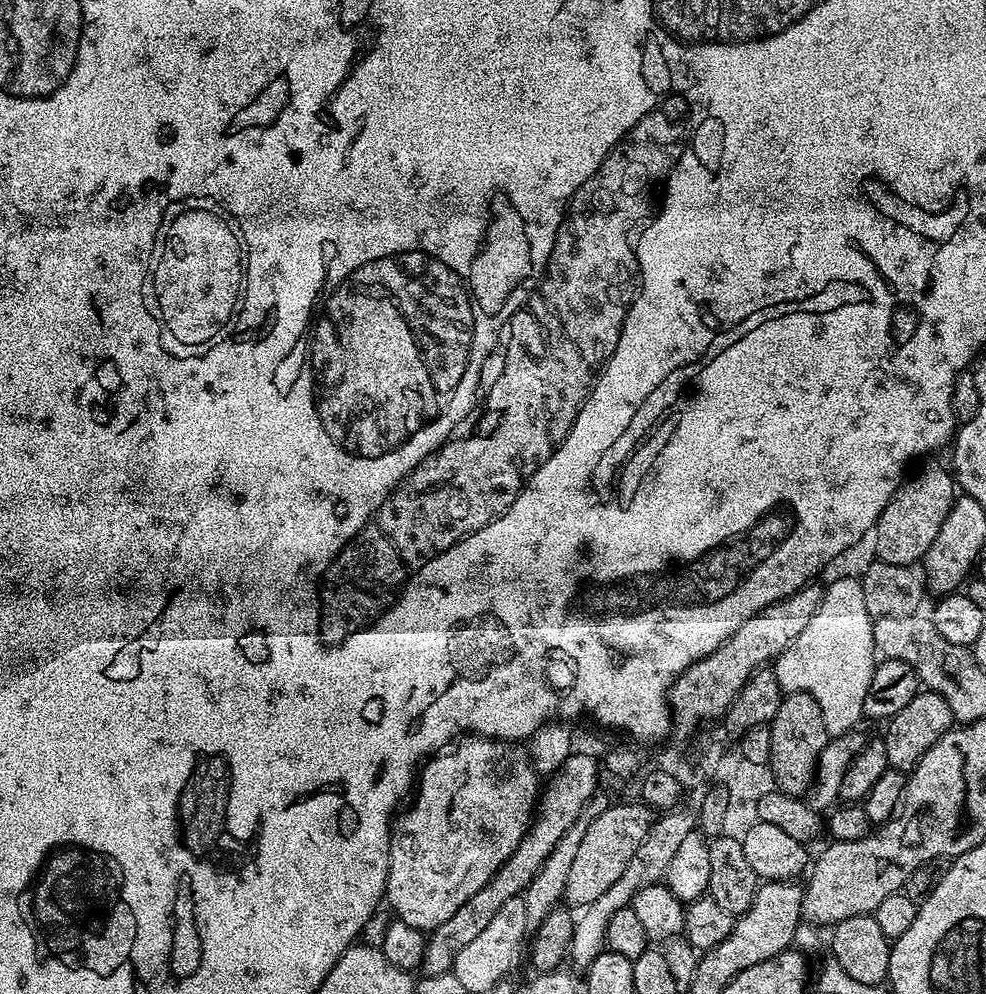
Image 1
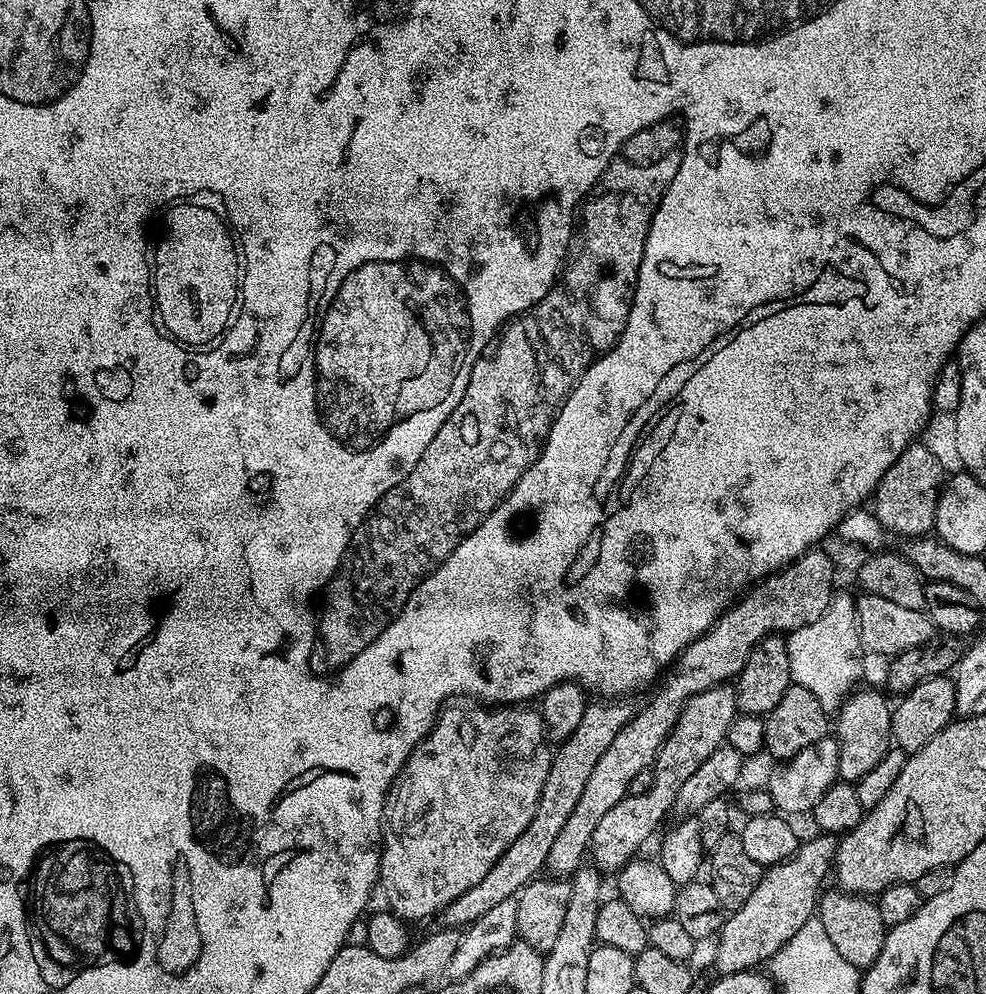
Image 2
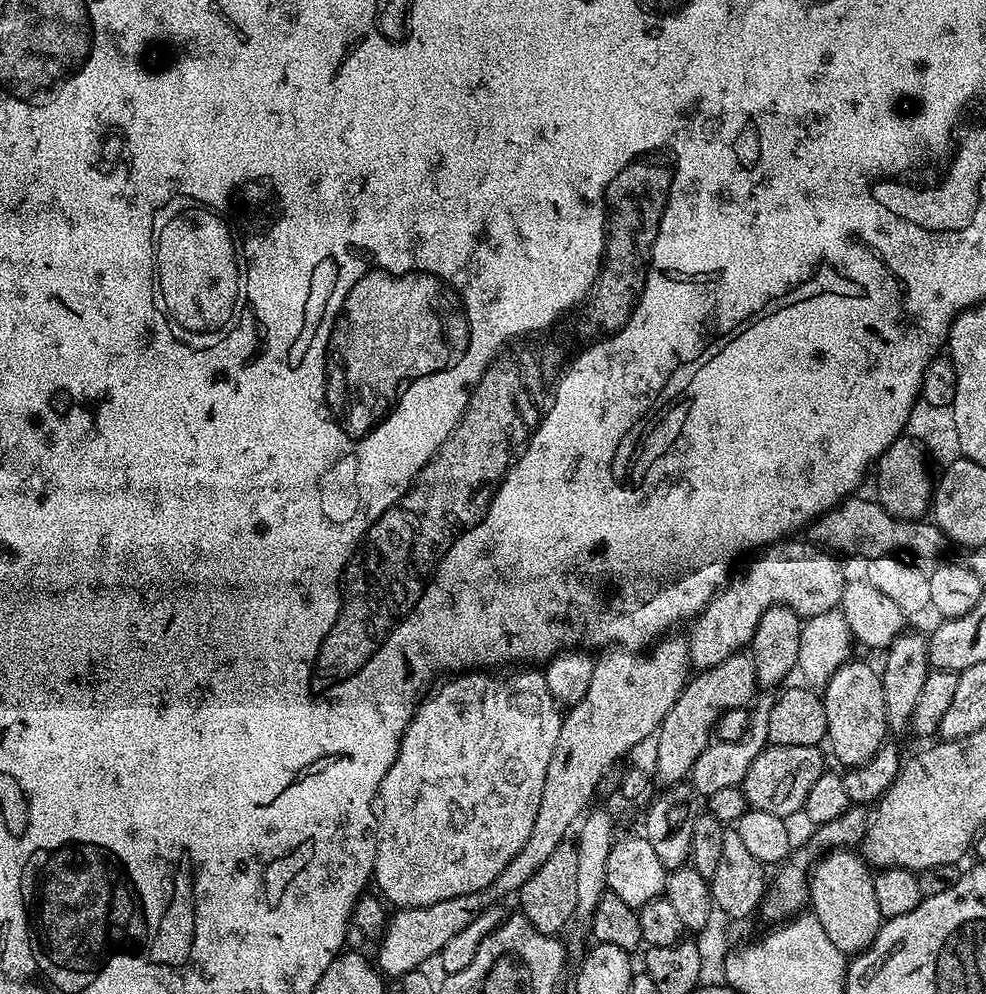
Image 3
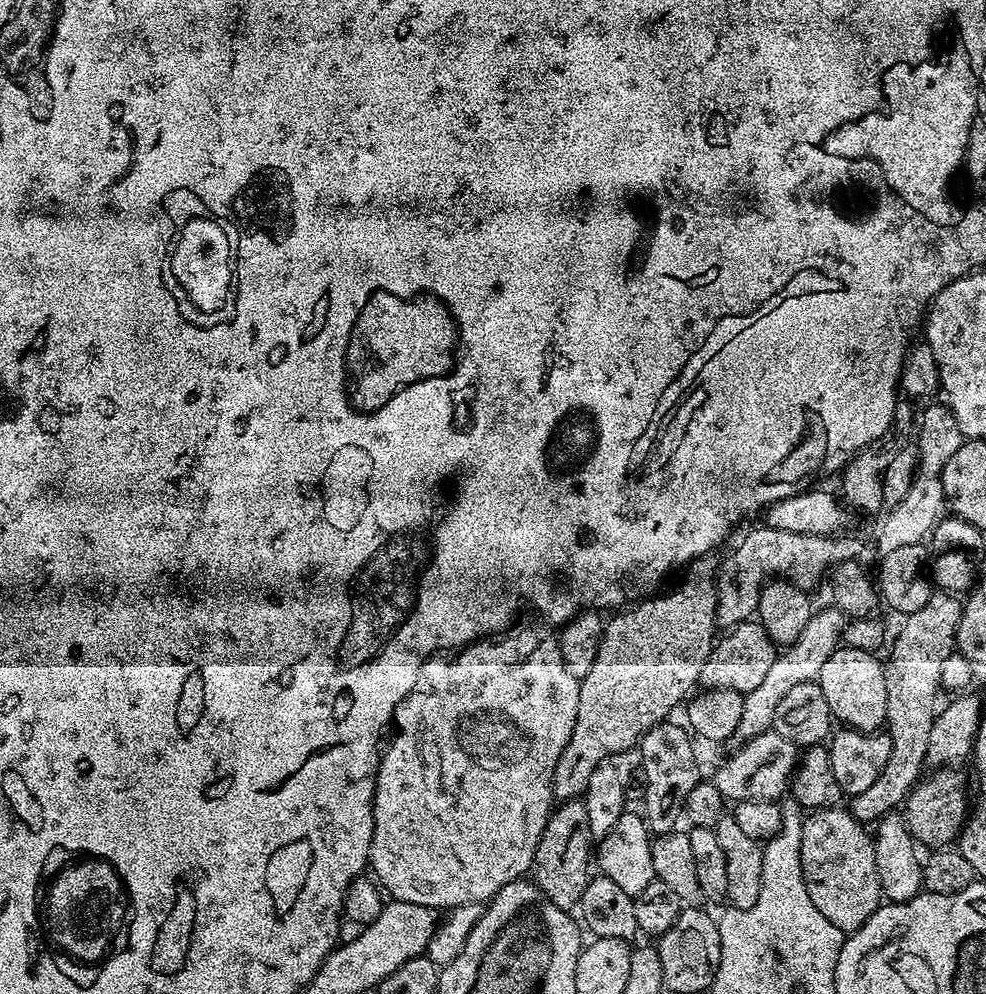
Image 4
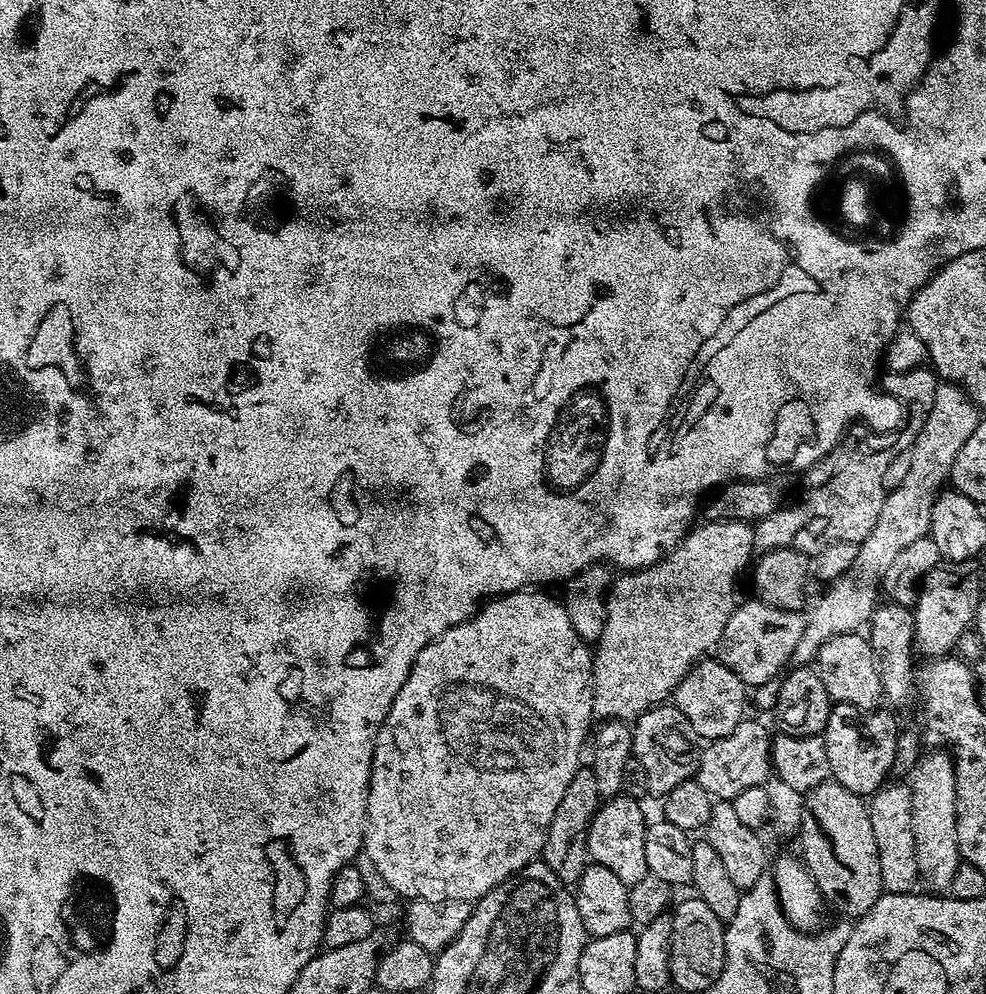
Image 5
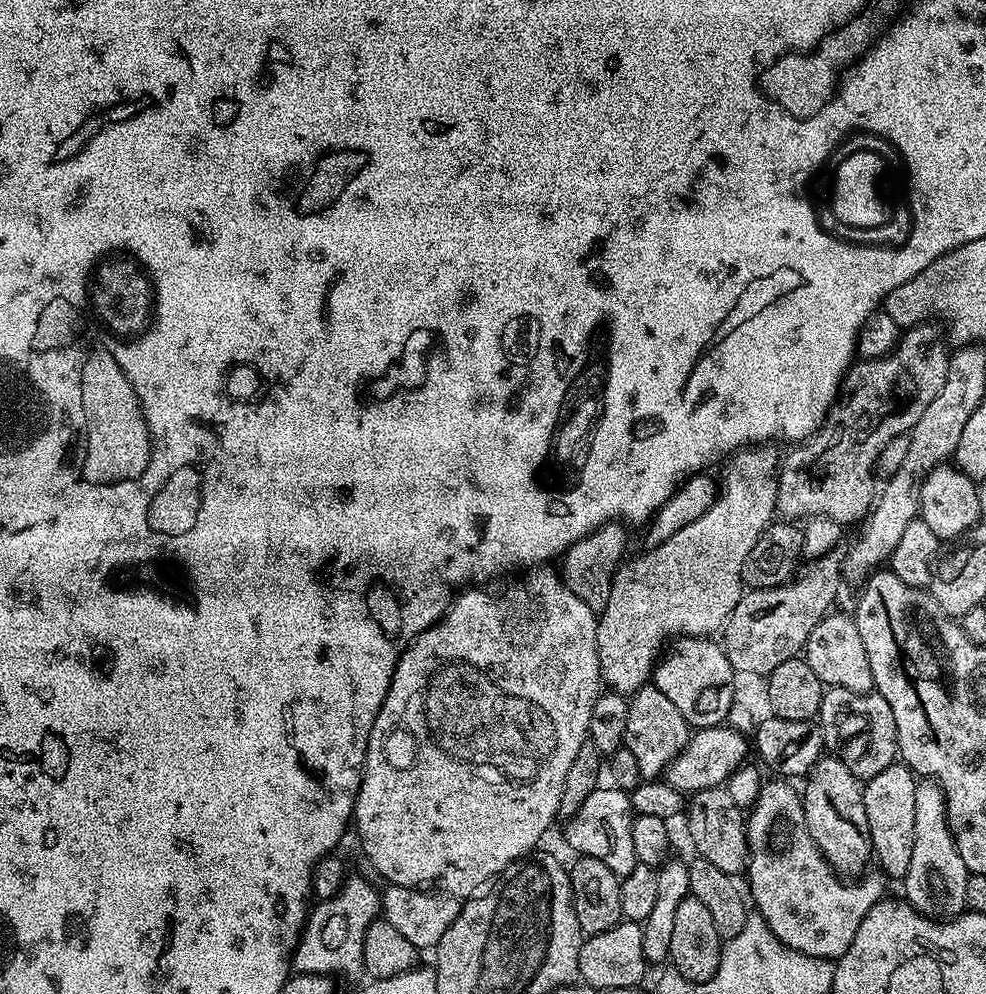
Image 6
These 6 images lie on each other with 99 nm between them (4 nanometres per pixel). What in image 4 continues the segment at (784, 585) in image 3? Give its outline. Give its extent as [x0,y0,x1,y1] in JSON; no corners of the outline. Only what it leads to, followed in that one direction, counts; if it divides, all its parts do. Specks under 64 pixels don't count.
[716,526,860,630]

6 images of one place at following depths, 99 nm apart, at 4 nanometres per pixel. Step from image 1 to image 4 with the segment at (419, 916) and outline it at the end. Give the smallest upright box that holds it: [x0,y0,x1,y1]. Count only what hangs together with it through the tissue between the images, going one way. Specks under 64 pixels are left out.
[368,628,580,910]

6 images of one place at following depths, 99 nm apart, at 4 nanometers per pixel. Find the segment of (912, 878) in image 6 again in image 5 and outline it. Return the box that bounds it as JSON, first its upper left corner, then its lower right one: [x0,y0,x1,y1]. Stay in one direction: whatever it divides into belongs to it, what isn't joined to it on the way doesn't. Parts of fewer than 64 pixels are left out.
[910,750,962,894]

